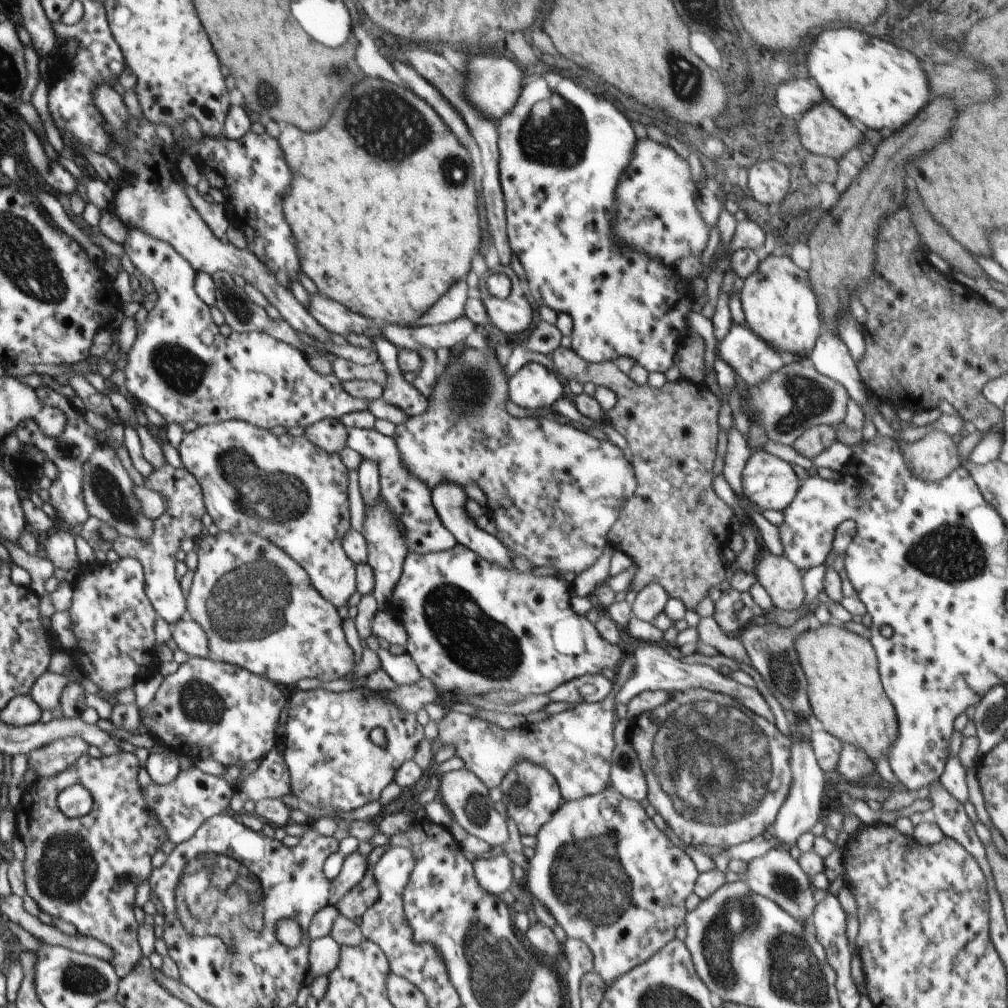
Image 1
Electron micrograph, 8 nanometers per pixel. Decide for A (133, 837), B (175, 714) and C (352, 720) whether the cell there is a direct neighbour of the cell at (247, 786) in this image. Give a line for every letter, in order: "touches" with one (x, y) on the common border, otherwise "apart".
A: apart
B: touches (268, 750)
C: touches (287, 768)

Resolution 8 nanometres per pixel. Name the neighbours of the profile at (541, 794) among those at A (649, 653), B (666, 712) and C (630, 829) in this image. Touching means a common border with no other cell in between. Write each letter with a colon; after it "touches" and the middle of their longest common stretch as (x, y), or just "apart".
A: apart
B: apart
C: touches (546, 822)

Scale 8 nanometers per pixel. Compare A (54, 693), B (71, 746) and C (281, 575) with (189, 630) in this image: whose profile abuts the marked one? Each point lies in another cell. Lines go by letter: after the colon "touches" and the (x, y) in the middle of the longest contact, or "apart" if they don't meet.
A: apart
B: apart
C: touches (203, 631)

